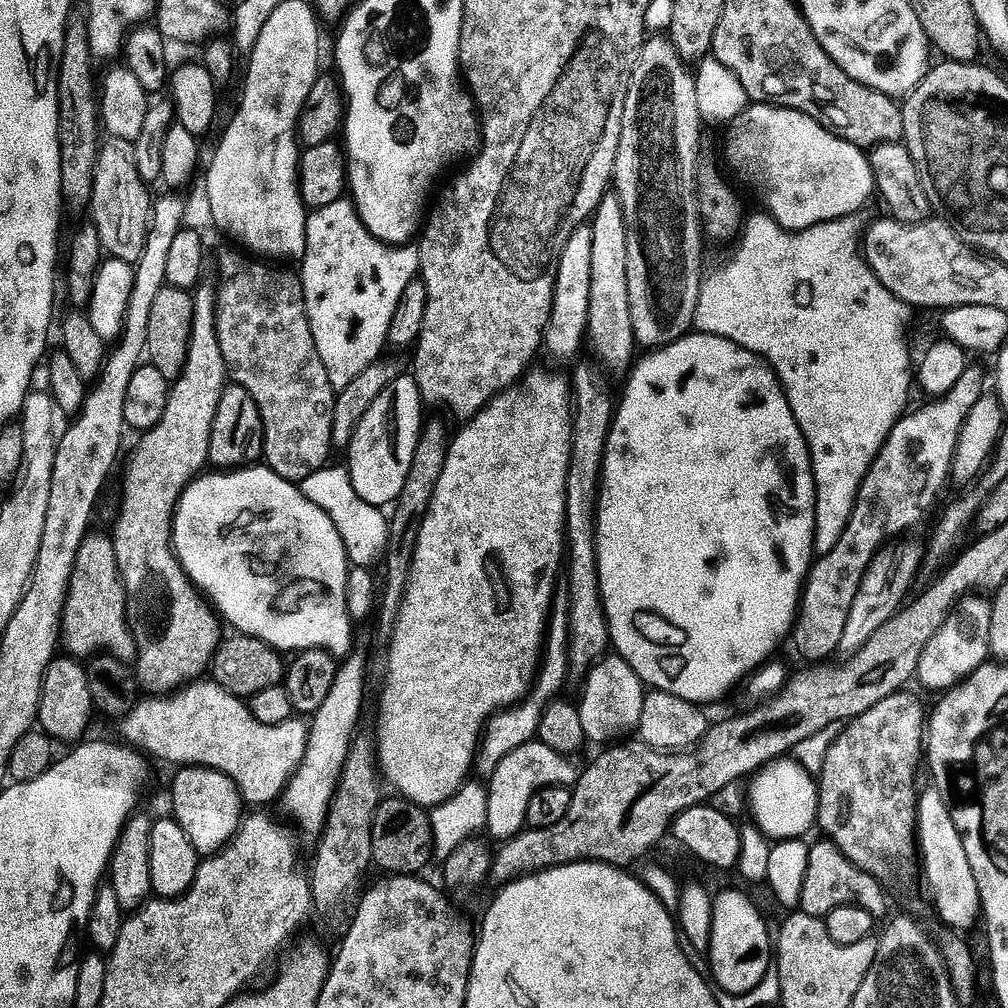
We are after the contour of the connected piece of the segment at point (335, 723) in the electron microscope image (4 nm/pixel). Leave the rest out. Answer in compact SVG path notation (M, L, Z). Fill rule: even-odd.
M356 650L337 667L334 686L330 686L326 702L322 702L316 715L311 717L304 761L300 763L300 769L296 771L283 794L282 805L288 811L289 818L313 838L321 835L328 821L328 811L340 785L340 775L346 766L346 758L358 736L356 727L359 726L360 715L364 712L364 691L367 688L368 660Z

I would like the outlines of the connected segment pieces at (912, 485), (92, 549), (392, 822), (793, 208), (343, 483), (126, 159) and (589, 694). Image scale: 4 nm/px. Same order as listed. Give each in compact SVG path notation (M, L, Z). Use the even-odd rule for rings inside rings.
M976 362L969 363L962 377L944 397L928 402L932 404L916 411L913 409L905 413L903 419L895 424L894 430L883 444L882 450L876 456L875 462L871 464L866 478L863 479L862 486L859 487L850 522L839 536L837 546L834 546L830 554L815 561L808 574L804 593L801 596L800 610L797 613L797 622L793 625L792 631L792 643L794 642L799 654L808 660L807 663L820 664L827 661L824 659L828 656L833 657L837 653L854 598L858 594L858 588L862 584L873 556L889 543L888 539L916 527L935 506L946 482L949 483L952 462L964 422L972 408L985 395L985 382L986 372L983 366Z
M88 535L79 548L67 602L64 604L64 615L61 617L65 651L78 660L89 659L104 651L122 661L133 661L136 656L136 639L130 625L129 610L111 537Z
M388 798L381 799L379 808L376 809L376 816L372 819L372 862L378 869L381 868L381 873L391 874L394 876L406 876L406 875L419 875L423 873L423 869L426 866L426 862L430 856L435 853L435 844L433 842L432 821L429 813L420 807L419 805L412 804L408 800L403 798L395 798L396 800L388 800Z
M753 103L745 112L727 125L728 145L724 156L728 164L764 199L767 215L787 232L804 232L830 220L843 216L856 216L877 195L874 170L869 153L838 138L814 118L798 110L782 108L775 104Z
M329 466L316 471L309 478L302 480L300 487L304 496L323 510L333 522L343 545L346 546L348 561L353 567L371 567L371 563L387 551L389 519L381 509L370 506L358 497L352 475L345 467Z
M111 137L101 145L89 205L90 218L98 230L103 251L111 259L120 259L133 266L145 252L154 211L154 196L138 173L135 148L134 142Z
M612 654L596 662L585 675L582 700L578 702L585 737L606 746L621 741L639 727L646 698L646 686L624 659Z

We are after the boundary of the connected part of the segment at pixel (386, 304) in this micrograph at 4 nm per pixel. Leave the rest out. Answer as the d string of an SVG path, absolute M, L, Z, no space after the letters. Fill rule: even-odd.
M343 198L309 213L307 250L300 267L311 333L337 392L332 443L335 449L344 450L378 394L405 375L406 368L398 360L373 362L387 347L392 318L404 290L417 279L420 250L382 243L365 227L355 203Z

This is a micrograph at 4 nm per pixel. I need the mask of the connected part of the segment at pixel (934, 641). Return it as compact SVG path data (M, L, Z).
M972 594L961 600L922 650L916 670L916 680L922 687L943 693L963 684L982 665L989 663L991 603L980 596L983 595Z

